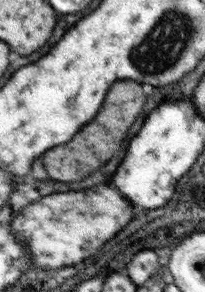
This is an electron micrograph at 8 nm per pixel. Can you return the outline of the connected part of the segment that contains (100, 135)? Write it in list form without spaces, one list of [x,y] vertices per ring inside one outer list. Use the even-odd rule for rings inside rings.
[[[118,81],[111,85],[98,117],[94,121],[90,120],[65,144],[59,144],[43,153],[41,161],[48,175],[58,181],[82,181],[104,166],[114,157],[114,152],[120,149],[120,140],[140,115],[146,97],[142,85],[136,81]]]

